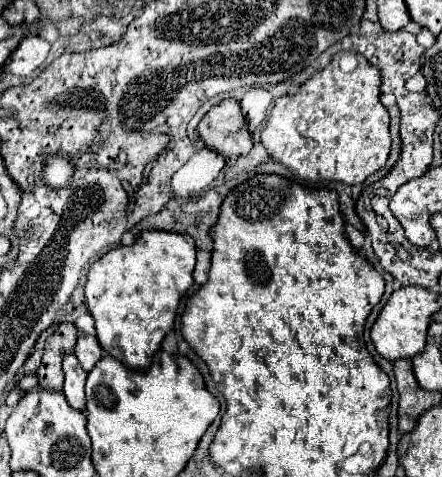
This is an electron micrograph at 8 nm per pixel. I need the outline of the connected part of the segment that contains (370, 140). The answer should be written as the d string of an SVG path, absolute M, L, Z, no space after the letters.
M340 52L334 60L310 80L306 80L296 96L282 96L270 112L268 126L262 130L262 144L270 158L284 164L294 176L308 182L344 182L348 186L362 184L370 174L380 170L390 154L388 110L380 104L380 72L362 56Z

